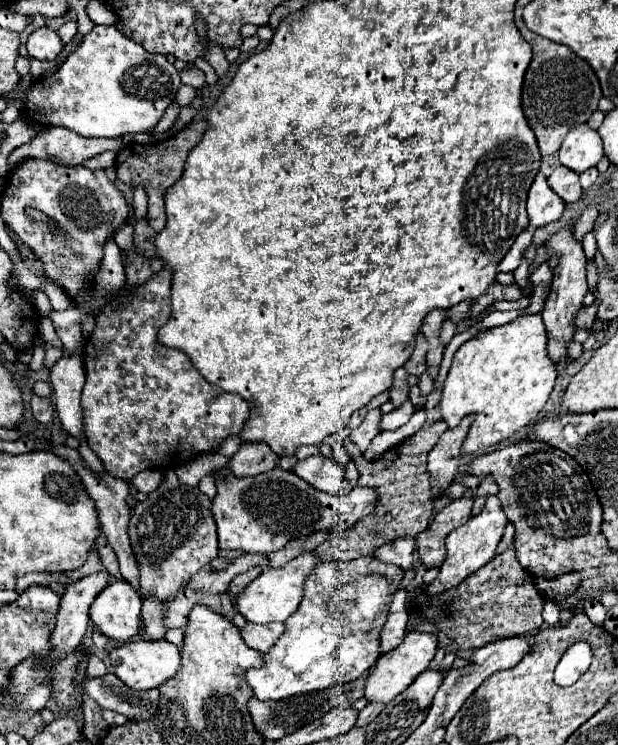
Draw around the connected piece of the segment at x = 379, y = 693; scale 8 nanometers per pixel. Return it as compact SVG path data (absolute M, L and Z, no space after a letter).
M409 632L405 640L391 652L377 658L377 662L369 668L367 684L365 684L365 700L367 702L391 702L397 694L401 694L423 670L429 668L431 658L437 650L437 636L427 632Z

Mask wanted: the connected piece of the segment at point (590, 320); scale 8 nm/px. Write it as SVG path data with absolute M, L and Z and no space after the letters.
M595 303L585 307L585 310L580 310L575 317L576 326L593 331L595 326L596 313L597 305Z

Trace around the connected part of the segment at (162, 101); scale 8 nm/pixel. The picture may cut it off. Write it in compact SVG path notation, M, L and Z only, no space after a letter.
M95 26L83 38L83 42L77 46L77 50L73 50L67 56L65 64L55 74L33 80L31 88L23 88L21 84L17 84L3 98L9 106L23 96L23 100L25 100L23 114L33 124L63 126L63 128L69 128L87 138L121 138L125 134L151 132L153 126L163 116L165 108L175 100L179 86L181 86L179 74L177 74L175 66L163 54L147 52L141 44L127 38L115 26Z

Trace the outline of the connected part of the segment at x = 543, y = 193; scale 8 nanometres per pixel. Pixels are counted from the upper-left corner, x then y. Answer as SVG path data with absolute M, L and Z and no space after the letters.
M537 172L529 194L527 194L527 214L529 214L529 226L539 228L553 220L559 220L563 214L565 202L551 190L547 178Z

